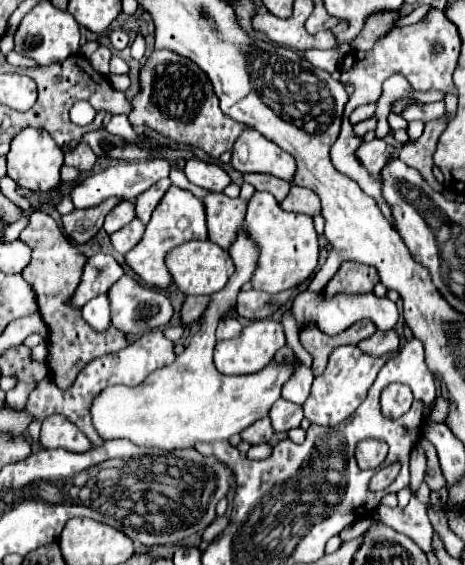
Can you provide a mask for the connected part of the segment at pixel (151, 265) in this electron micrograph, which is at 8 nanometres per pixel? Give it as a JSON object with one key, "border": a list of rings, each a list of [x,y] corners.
{"border":[[[178,186],[168,188],[168,192],[160,200],[156,212],[152,214],[152,220],[146,226],[146,232],[144,232],[144,224],[136,218],[126,228],[122,228],[110,236],[114,250],[120,254],[126,254],[126,264],[148,286],[154,286],[160,290],[166,290],[172,284],[172,274],[166,268],[166,254],[184,242],[206,240],[206,238],[208,238],[208,230],[206,230],[204,202],[198,200],[192,192],[182,190]]]}

